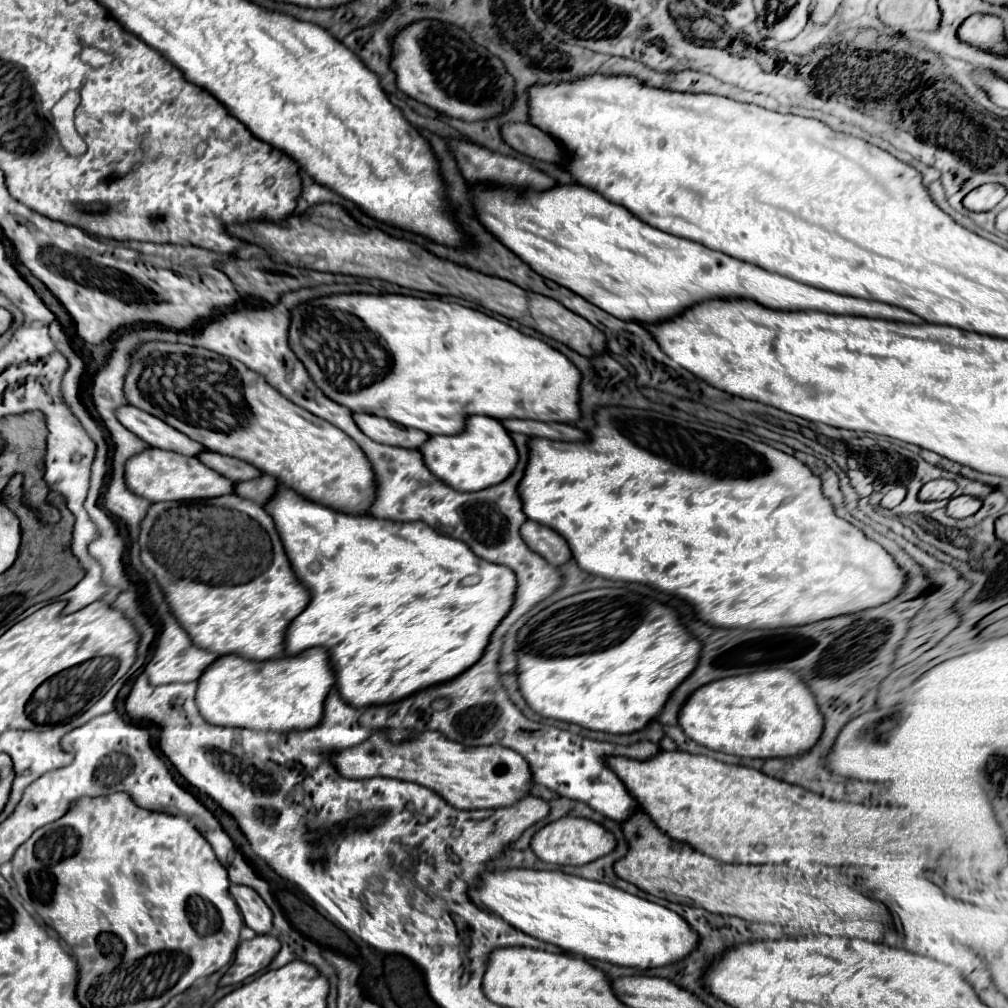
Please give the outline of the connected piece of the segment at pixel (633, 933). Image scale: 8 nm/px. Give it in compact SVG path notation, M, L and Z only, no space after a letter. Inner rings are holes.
M496 869L480 875L480 885L468 889L476 907L504 919L514 929L552 943L568 953L624 967L662 967L684 959L696 947L696 933L670 909L630 895L606 883L586 881L562 871Z

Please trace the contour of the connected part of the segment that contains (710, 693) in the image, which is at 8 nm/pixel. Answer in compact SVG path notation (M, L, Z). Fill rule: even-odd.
M766 669L724 677L696 689L678 713L678 725L696 743L738 757L792 757L808 751L822 733L822 713L796 671Z

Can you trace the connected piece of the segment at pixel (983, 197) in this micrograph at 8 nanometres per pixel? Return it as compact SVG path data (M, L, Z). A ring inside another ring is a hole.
M986 183L976 187L964 197L964 207L970 211L990 211L996 207L1006 195L1006 189L998 183Z

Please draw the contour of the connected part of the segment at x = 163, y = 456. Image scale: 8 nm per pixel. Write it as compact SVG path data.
M146 449L138 455L132 455L126 461L126 485L132 493L158 503L158 501L188 501L188 499L210 499L218 495L232 493L232 483L224 475L218 475L214 469L206 467L198 461L198 457L190 459L186 455L178 455L174 451L162 449Z

